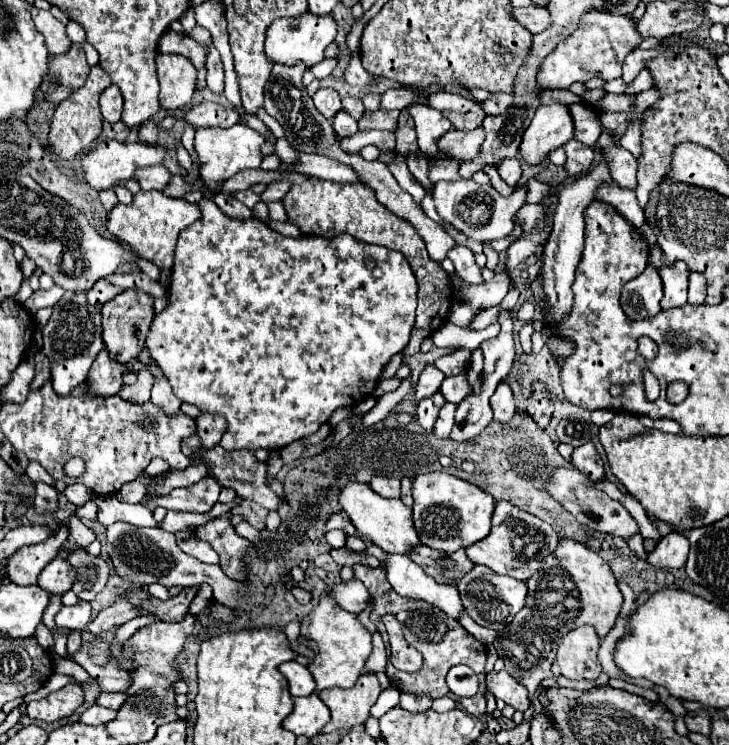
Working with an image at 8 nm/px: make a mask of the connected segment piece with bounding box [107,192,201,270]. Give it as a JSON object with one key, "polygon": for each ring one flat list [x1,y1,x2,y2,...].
{"polygon":[[139,192,133,196,133,202,129,206,117,204,109,212,107,230,121,242,129,244,139,258,147,258,159,268,169,270,173,266,173,252,179,232,195,222,199,214,199,206,189,204,183,198,169,198,163,192]]}

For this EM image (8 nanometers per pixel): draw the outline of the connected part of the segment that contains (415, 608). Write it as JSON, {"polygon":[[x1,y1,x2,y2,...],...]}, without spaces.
{"polygon":[[355,564,353,566,353,576,357,580,361,580,369,590,369,602,373,604,373,612,371,612,373,624,383,626,381,618,391,612,401,622,401,626,405,630,405,640,423,654,423,666,415,674,407,674,407,672,397,670,395,666,387,666,387,676,391,680,399,682,403,692,409,692,409,694,415,694,415,696,427,694,431,698,441,698,441,696,449,694,449,688,445,684,445,674,453,664,475,666,477,674,481,674,481,692,475,694,473,698,465,698,465,710,471,716,483,716,487,712,487,700,485,700,487,688,485,688,485,668,483,668,485,660,487,660,487,654,485,654,485,650,479,648,483,644,473,634,469,634,457,620,449,618,447,614,443,614,441,610,437,610,429,602,411,600,411,598,403,598,403,596,395,594,393,586,385,578,387,574,385,574,383,566,371,568,371,566,365,566,365,564]]}

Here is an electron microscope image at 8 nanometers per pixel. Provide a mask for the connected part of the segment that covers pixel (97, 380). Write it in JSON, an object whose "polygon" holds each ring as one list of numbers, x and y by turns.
{"polygon":[[103,348,99,352,99,356,95,358,93,366,91,366,91,374,89,374,89,380,87,380,87,396,97,398,97,396,113,396,113,394,117,394,119,388,123,386,121,374,127,368,139,372,143,368,143,364,135,362,135,364,123,366,123,364,111,360,109,354,107,354,107,348]]}

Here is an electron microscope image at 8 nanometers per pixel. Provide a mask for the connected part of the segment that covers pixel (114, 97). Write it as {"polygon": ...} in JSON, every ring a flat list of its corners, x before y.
{"polygon":[[111,84,101,94,101,114,107,122,119,122,121,110,123,110,123,94,115,84]]}

